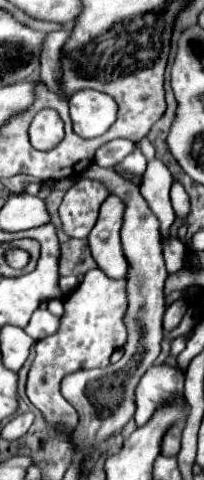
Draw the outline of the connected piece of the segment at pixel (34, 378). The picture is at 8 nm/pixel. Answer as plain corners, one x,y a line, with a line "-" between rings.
93,268
85,274
83,282
71,294
67,294
63,298
63,308
65,308
65,314
59,320
59,332
53,336
47,336
43,342
35,344
35,360
29,370
29,378
27,378
27,396
29,396
31,404
43,414
43,418
51,430
55,430
55,424
61,424
57,430
59,434
71,432
71,428
75,428
75,424
79,420
77,418
79,414
75,412
75,408
61,394
59,384
61,384
63,376
77,372
77,370
85,370
85,368
109,366
109,358
111,358
113,350
127,342
127,328
123,324
123,312
127,312
127,280
125,278
111,280
111,278
107,278
107,274
101,268

